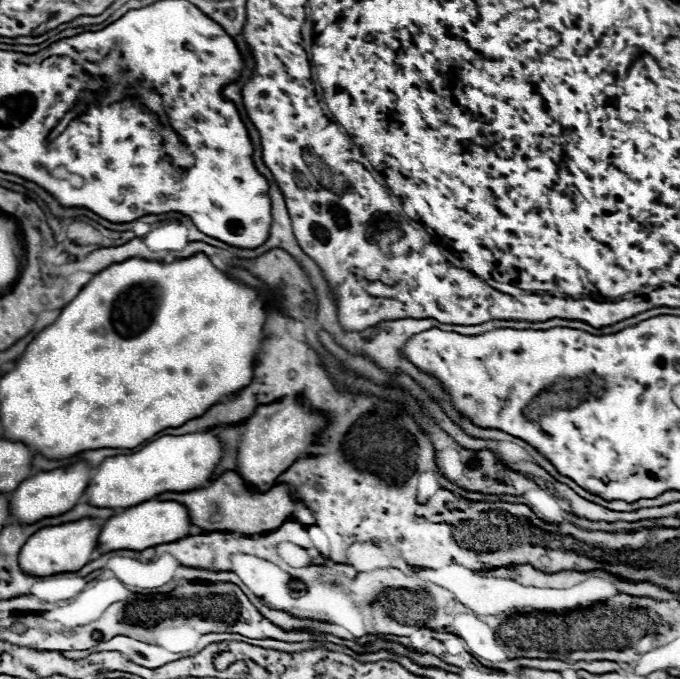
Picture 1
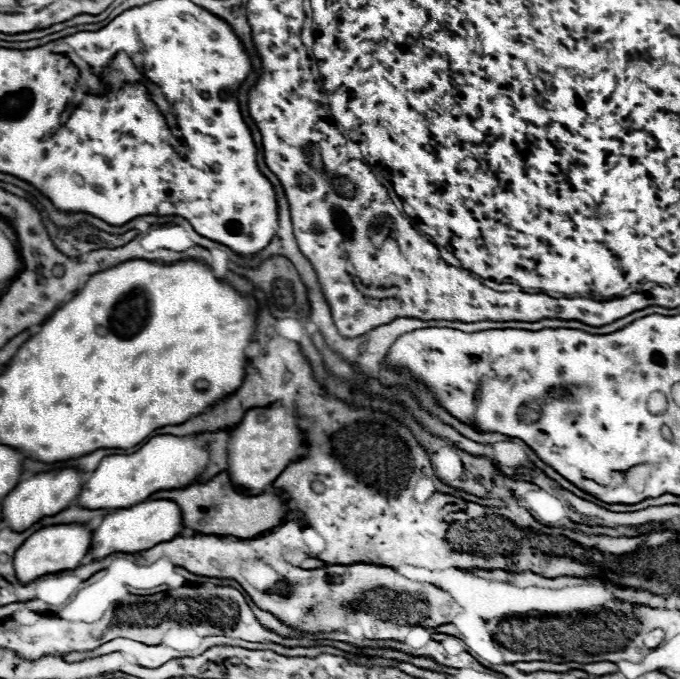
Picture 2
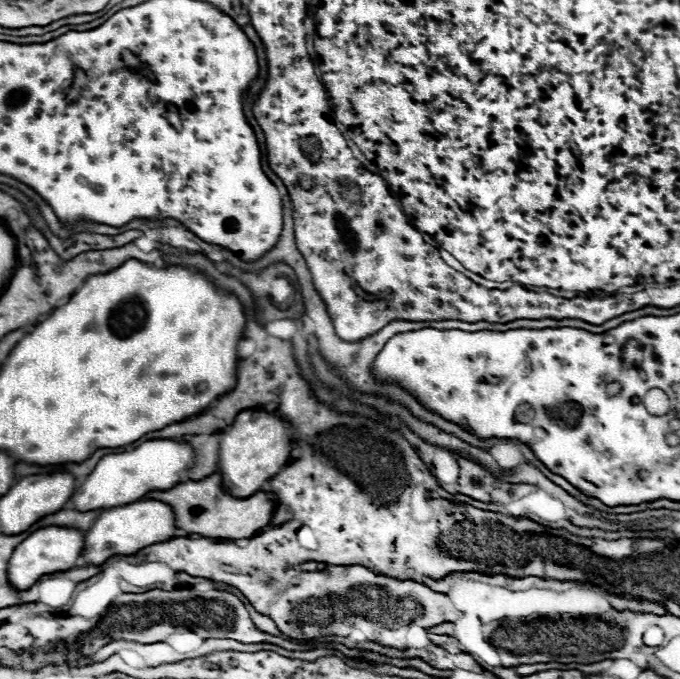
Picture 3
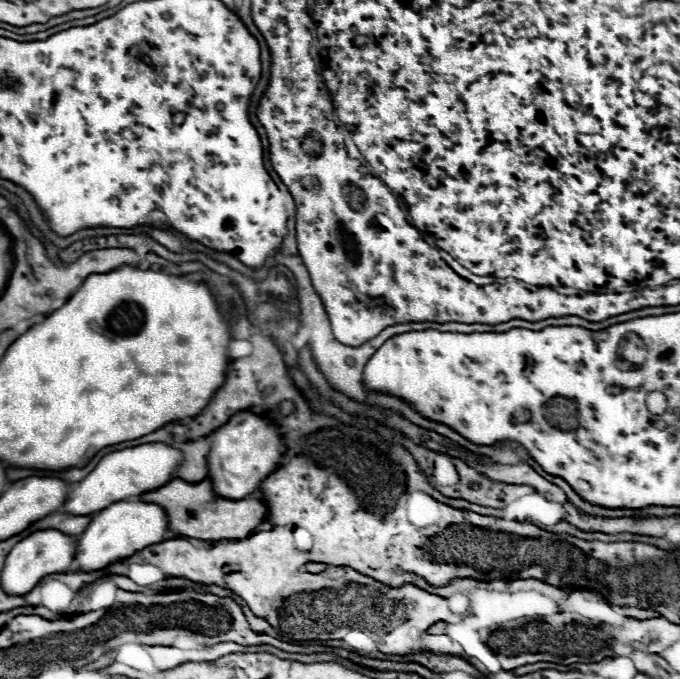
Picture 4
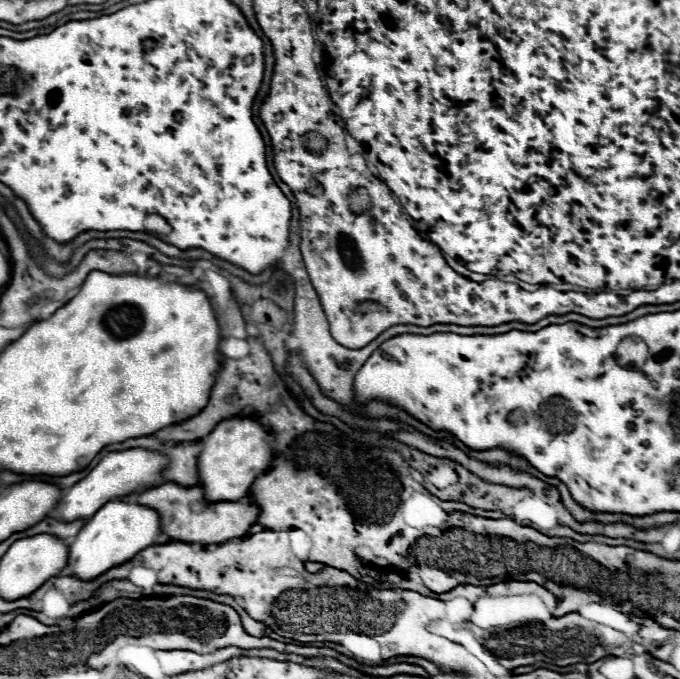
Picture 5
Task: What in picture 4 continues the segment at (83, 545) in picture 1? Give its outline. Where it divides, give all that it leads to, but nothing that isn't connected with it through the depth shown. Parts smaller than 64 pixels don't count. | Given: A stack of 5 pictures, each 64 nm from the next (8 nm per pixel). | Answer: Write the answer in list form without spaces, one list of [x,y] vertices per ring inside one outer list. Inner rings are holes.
[[[38,530],[38,532],[30,534],[28,538],[20,540],[10,550],[10,554],[4,562],[4,570],[2,570],[2,588],[8,594],[22,596],[24,592],[30,592],[44,576],[66,572],[74,560],[76,546],[78,546],[78,538],[64,534],[60,530]]]

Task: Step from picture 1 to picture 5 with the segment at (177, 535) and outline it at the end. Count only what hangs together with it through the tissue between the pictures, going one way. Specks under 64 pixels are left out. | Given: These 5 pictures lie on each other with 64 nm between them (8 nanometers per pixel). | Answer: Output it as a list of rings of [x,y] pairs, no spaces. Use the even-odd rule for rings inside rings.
[[[118,500],[108,502],[92,518],[88,518],[84,528],[72,540],[66,572],[70,576],[80,576],[82,580],[92,580],[106,570],[124,564],[124,560],[130,560],[132,556],[136,556],[136,552],[156,544],[156,538],[160,534],[160,514],[154,508]]]

